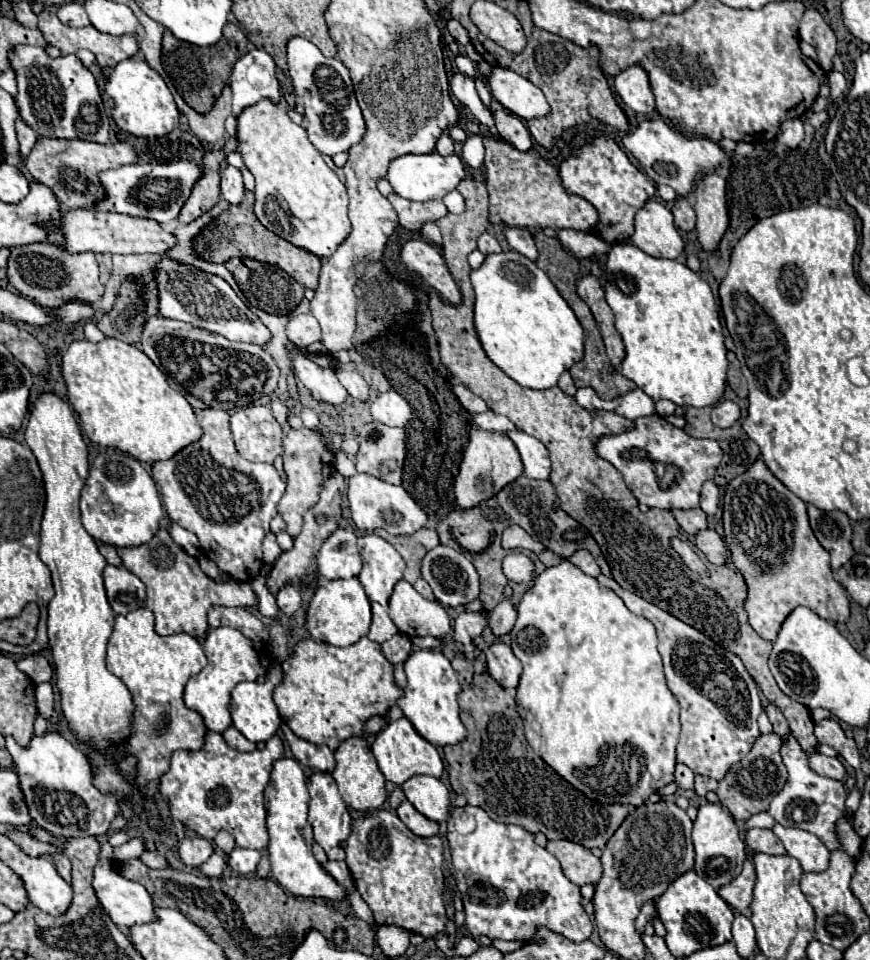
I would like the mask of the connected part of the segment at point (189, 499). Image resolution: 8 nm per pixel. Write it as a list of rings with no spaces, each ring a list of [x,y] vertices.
[[[198,409],[198,423],[204,429],[200,441],[184,447],[172,459],[156,461],[152,465],[152,477],[162,493],[164,507],[172,521],[176,521],[186,531],[192,531],[202,547],[202,553],[212,559],[222,573],[236,581],[252,581],[262,571],[262,541],[270,531],[270,521],[278,515],[278,501],[286,491],[286,483],[280,479],[278,471],[270,463],[246,461],[234,445],[228,413],[222,409]]]

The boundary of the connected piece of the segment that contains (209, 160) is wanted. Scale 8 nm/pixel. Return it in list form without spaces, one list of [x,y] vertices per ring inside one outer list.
[[[228,137],[224,147],[220,151],[210,151],[202,159],[204,175],[194,185],[190,199],[180,211],[178,221],[180,223],[192,223],[194,219],[202,217],[206,211],[210,211],[220,201],[220,163],[226,159],[230,151],[236,151],[236,139]]]

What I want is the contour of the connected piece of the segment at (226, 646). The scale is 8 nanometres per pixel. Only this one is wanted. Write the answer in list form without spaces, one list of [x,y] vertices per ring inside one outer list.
[[[218,627],[218,629],[208,631],[206,641],[204,641],[204,653],[208,657],[208,665],[198,675],[188,679],[186,689],[184,689],[184,703],[188,709],[202,715],[210,731],[222,733],[232,723],[232,717],[228,711],[230,691],[240,681],[256,681],[260,675],[266,675],[272,657],[266,645],[262,647],[260,643],[250,641],[240,631],[230,629],[230,627]]]

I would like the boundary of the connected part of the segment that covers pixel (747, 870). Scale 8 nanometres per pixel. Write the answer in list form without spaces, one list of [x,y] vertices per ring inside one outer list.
[[[744,861],[744,869],[742,873],[728,885],[724,885],[718,895],[730,903],[736,911],[740,911],[746,917],[752,917],[750,913],[750,901],[752,901],[752,891],[754,891],[754,883],[756,883],[756,871],[752,861]]]

